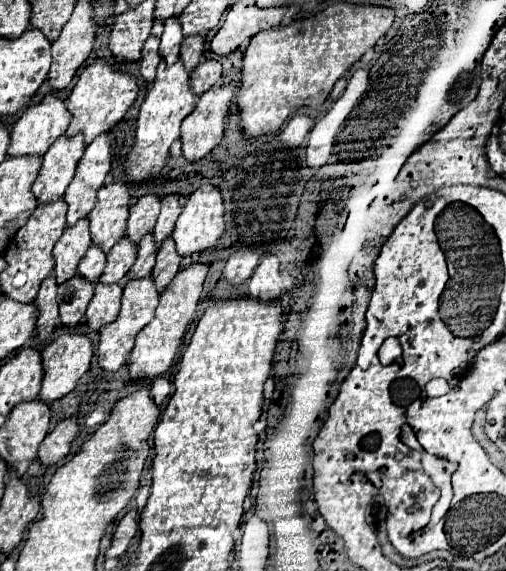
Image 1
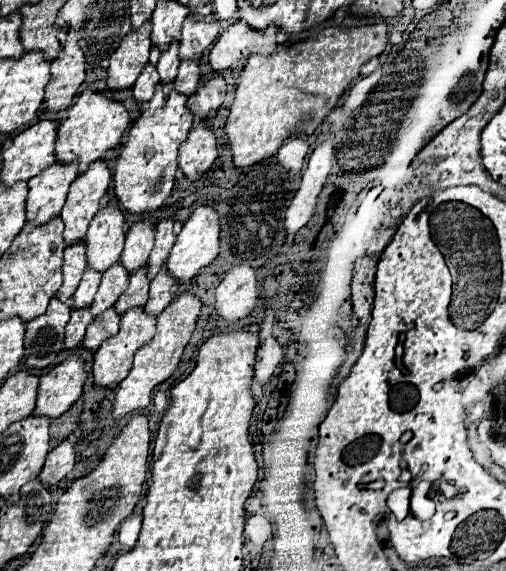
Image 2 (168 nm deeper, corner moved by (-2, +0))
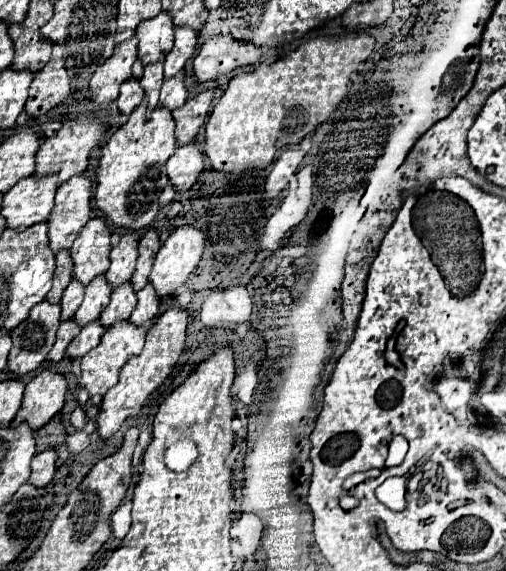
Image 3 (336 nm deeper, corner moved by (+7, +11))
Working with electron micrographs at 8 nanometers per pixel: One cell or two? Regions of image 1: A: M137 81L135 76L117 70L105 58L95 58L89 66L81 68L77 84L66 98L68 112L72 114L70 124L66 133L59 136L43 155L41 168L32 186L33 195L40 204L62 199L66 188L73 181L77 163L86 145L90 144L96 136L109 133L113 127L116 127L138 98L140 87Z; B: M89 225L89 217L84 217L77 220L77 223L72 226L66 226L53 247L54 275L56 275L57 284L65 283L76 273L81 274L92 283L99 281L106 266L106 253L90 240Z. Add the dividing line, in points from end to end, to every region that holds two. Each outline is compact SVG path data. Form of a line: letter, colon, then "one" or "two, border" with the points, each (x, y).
A: two, border (65, 133), (68, 135), (78, 133), (86, 144)
B: two, border (92, 243), (78, 262), (78, 272)

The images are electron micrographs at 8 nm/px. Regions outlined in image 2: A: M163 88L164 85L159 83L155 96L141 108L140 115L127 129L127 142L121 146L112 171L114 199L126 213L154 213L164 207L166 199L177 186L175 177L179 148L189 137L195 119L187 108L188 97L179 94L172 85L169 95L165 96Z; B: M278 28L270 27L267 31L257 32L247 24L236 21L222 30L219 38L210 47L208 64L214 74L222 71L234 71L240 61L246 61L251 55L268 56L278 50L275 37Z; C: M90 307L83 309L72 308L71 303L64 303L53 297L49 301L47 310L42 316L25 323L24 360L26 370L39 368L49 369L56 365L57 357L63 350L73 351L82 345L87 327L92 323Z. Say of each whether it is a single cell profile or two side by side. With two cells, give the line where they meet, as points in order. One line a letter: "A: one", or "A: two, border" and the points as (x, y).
A: one
B: one
C: two, border (72, 308), (64, 328), (63, 342), (66, 349)

